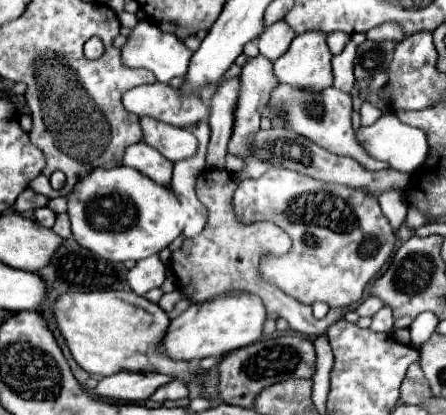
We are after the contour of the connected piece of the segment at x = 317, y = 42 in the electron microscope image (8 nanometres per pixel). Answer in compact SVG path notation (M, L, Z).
M305 31L297 35L291 41L291 47L275 61L275 75L279 83L287 83L297 89L311 89L311 91L321 91L331 87L333 83L333 73L331 73L331 51L327 47L327 35L323 31Z

